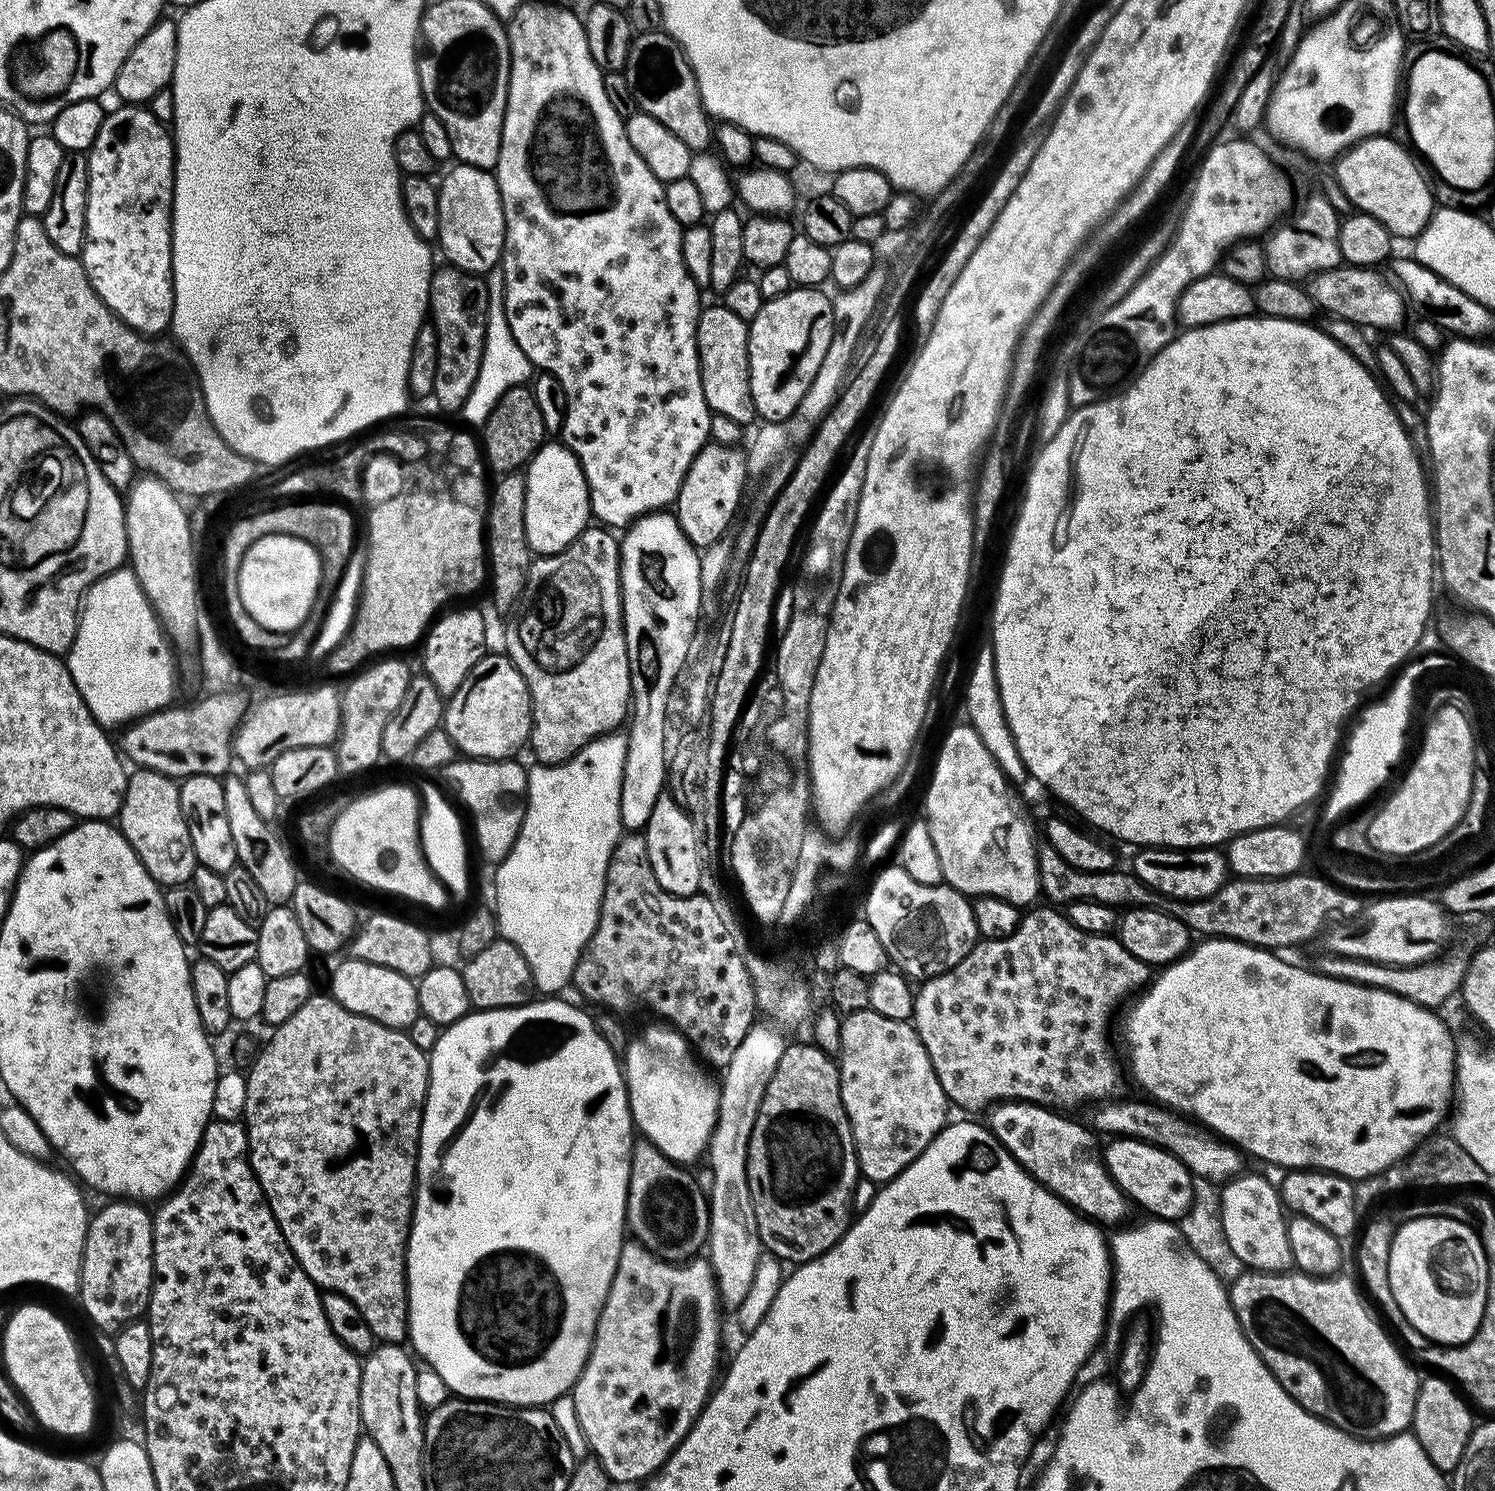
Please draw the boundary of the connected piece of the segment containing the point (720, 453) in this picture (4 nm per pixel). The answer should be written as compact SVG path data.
M709 442L690 462L690 470L684 475L680 493L674 505L676 521L682 534L697 550L705 550L723 541L724 531L732 524L740 499L744 496L744 483L749 482L745 449L735 444Z

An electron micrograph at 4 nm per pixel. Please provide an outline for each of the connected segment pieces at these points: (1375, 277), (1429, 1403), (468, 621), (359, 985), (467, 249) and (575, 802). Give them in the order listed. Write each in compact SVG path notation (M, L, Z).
M1344 264L1320 272L1307 283L1306 289L1315 305L1333 317L1345 319L1361 328L1401 331L1406 320L1406 310L1408 311L1405 297L1387 275L1384 277L1379 272L1375 269Z
M1425 1375L1420 1381L1411 1431L1422 1446L1424 1453L1430 1458L1432 1465L1439 1472L1451 1474L1455 1472L1458 1462L1462 1462L1462 1454L1466 1450L1468 1439L1472 1436L1473 1409L1470 1407L1469 1401L1455 1387L1452 1389L1447 1384L1449 1381L1443 1375L1428 1375L1432 1376Z
M460 608L457 612L447 612L445 611L429 627L422 640L422 649L424 648L423 675L428 676L430 682L434 682L434 686L438 686L440 695L445 698L456 693L458 686L462 686L462 682L470 674L470 670L486 652L483 614L475 612L472 608Z
M355 958L347 959L332 972L332 999L355 1016L365 1016L391 1028L407 1030L414 1022L414 1018L420 1015L416 984L409 977L381 964L371 964Z
M453 163L448 173L438 180L438 245L444 251L449 265L461 268L463 272L487 274L497 267L500 256L504 253L504 235L506 234L506 218L502 210L502 194L498 190L495 175L487 168Z
M609 734L589 740L586 747L579 748L569 760L563 760L560 764L536 762L533 768L527 769L528 798L524 825L510 854L506 854L506 858L494 868L494 915L499 935L522 950L522 958L526 958L530 966L537 993L560 994L564 987L572 984L572 975L580 956L598 926L608 863L622 835L620 795L627 749L627 735Z

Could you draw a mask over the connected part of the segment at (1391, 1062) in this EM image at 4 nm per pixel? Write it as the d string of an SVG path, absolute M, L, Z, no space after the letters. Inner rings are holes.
M1204 938L1201 944L1189 947L1188 951L1173 964L1167 965L1160 977L1153 979L1147 985L1146 990L1141 991L1135 997L1136 1005L1128 1012L1128 1017L1124 1020L1124 1044L1128 1047L1128 1064L1132 1067L1132 1076L1136 1079L1136 1084L1141 1088L1143 1095L1149 1101L1155 1102L1161 1108L1170 1108L1173 1112L1180 1113L1185 1118L1191 1118L1195 1123L1205 1127L1209 1132L1233 1143L1240 1149L1241 1153L1257 1156L1260 1160L1265 1160L1268 1164L1281 1164L1284 1170L1323 1170L1335 1172L1337 1176L1347 1176L1353 1182L1367 1180L1369 1176L1389 1168L1397 1160L1404 1159L1413 1148L1423 1144L1429 1136L1437 1131L1440 1123L1445 1123L1446 1117L1450 1112L1450 1105L1454 1100L1454 1081L1456 1078L1456 1042L1454 1032L1451 1032L1442 1021L1439 1020L1437 1013L1431 1008L1424 1008L1420 1004L1410 1002L1393 992L1387 992L1381 988L1371 988L1365 984L1355 984L1349 980L1335 980L1329 976L1321 976L1319 971L1312 970L1307 972L1304 968L1299 968L1296 964L1287 964L1284 960L1279 960L1275 951L1257 946L1252 942L1244 940L1233 940L1231 938Z

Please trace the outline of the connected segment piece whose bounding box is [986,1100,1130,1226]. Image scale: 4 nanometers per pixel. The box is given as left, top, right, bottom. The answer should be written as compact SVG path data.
M1009 1100L1007 1102L1001 1102L995 1105L995 1107L993 1107L991 1111L987 1113L987 1116L988 1120L986 1119L986 1127L988 1131L992 1133L993 1138L996 1139L997 1142L1001 1144L1001 1146L1005 1148L1006 1151L1010 1153L1010 1155L1032 1175L1032 1177L1036 1179L1036 1181L1038 1181L1040 1184L1043 1184L1044 1187L1047 1188L1049 1192L1052 1192L1054 1195L1056 1195L1058 1199L1064 1201L1064 1203L1068 1204L1071 1208L1076 1209L1076 1211L1079 1212L1081 1216L1095 1222L1100 1226L1105 1226L1104 1224L1116 1224L1112 1226L1120 1226L1123 1225L1125 1221L1127 1221L1124 1219L1126 1219L1128 1216L1130 1201L1128 1197L1124 1195L1124 1192L1121 1190L1121 1188L1112 1180L1112 1176L1108 1172L1108 1167L1103 1162L1101 1149L1099 1147L1096 1149L1095 1138L1097 1139L1097 1137L1094 1135L1093 1129L1091 1127L1085 1126L1085 1128L1083 1128L1083 1126L1080 1125L1078 1121L1071 1120L1071 1118L1068 1117L1071 1115L1061 1114L1059 1111L1053 1110L1047 1106L1040 1104L1026 1104L1018 1100Z

